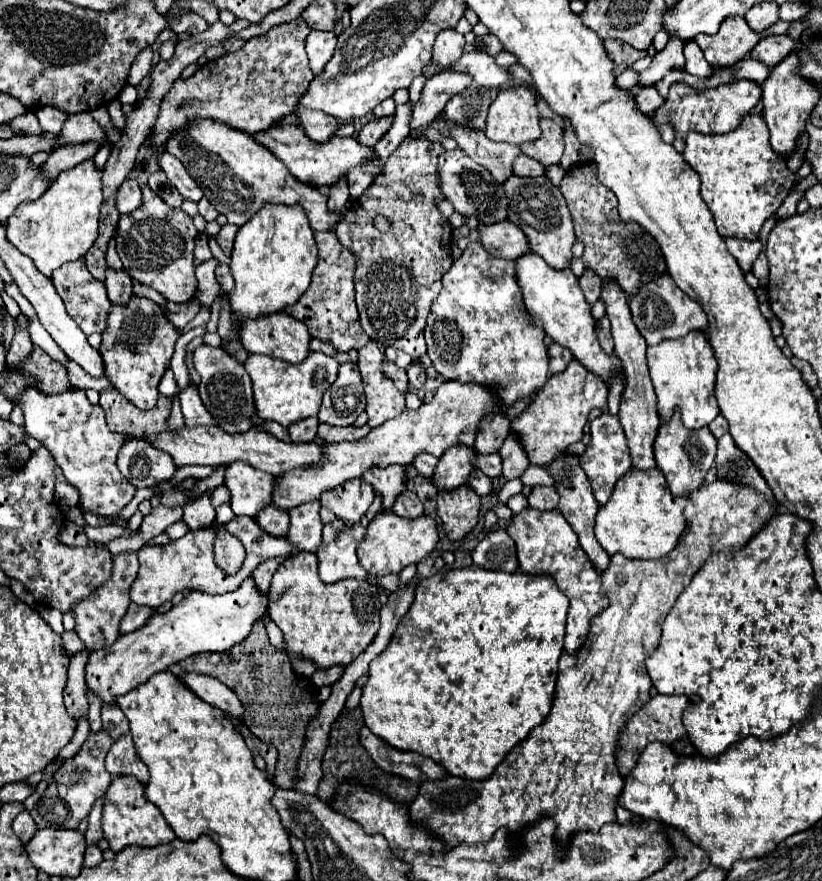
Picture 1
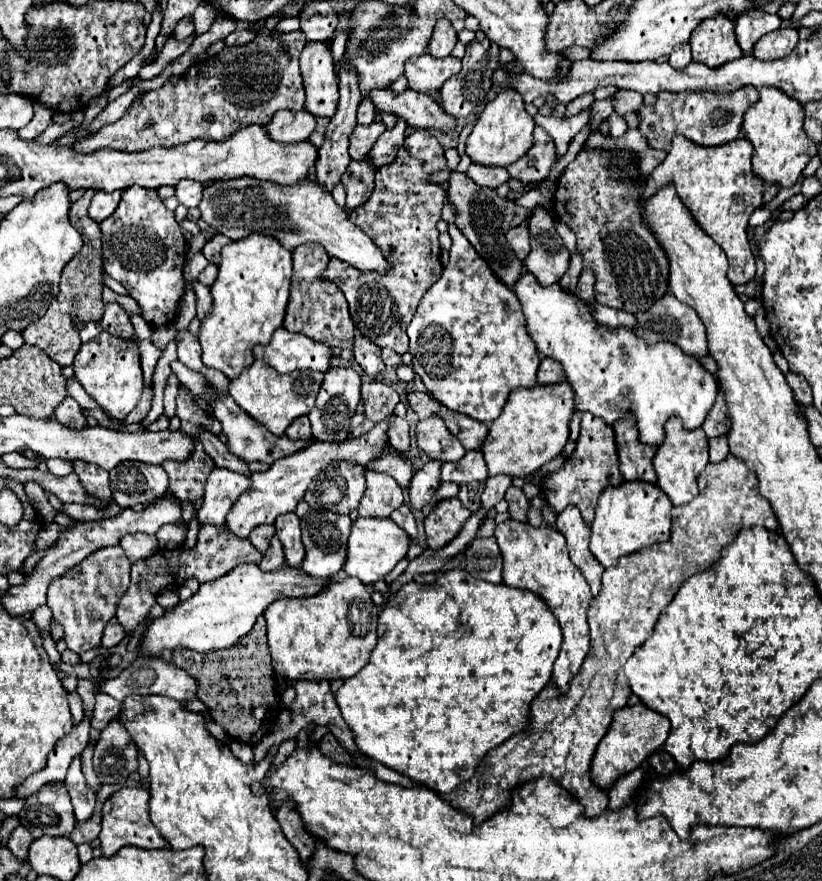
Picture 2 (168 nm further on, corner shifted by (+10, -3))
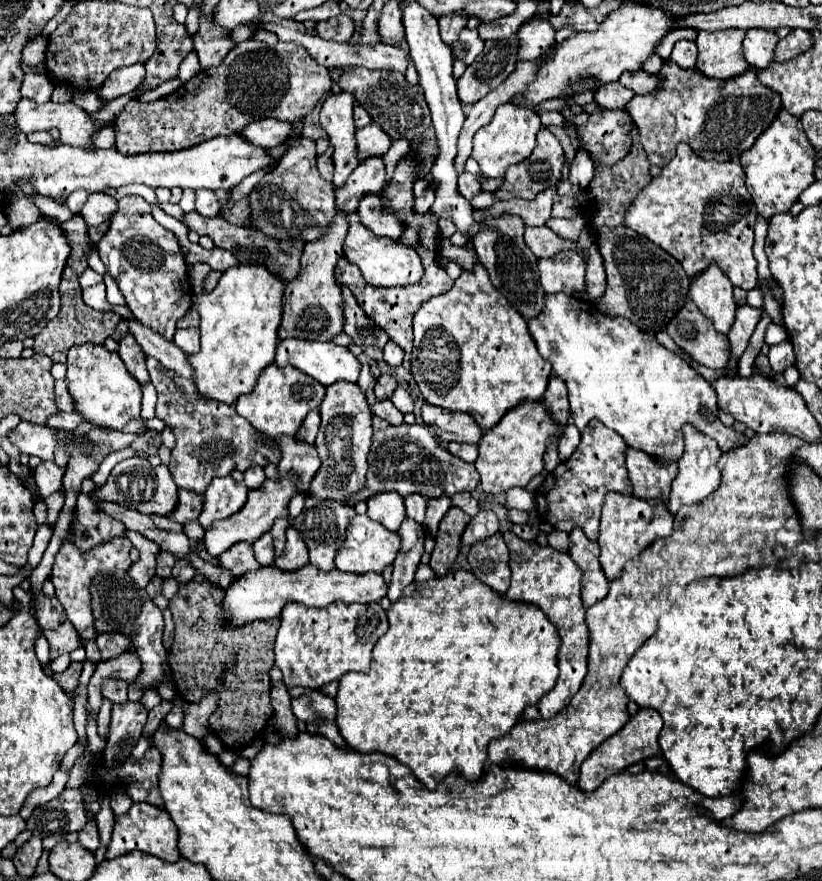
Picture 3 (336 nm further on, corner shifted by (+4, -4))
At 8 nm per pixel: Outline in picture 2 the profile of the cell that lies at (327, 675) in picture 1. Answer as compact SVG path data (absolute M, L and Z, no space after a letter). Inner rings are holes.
M301 680L301 682L295 682L295 690L297 690L297 696L293 700L293 704L289 706L289 712L291 712L291 722L283 728L279 728L277 732L273 734L267 734L261 744L257 744L253 747L254 750L254 761L258 763L265 758L269 751L271 744L281 744L283 740L287 738L297 738L297 734L301 730L305 730L309 724L315 724L315 726L325 726L329 728L329 732L333 736L337 736L337 740L349 750L349 752L355 752L355 744L353 744L353 734L349 730L349 726L345 724L345 720L341 718L341 712L339 712L339 706L335 702L335 696L329 688L329 682L327 680L321 680L321 682L309 682L309 680Z

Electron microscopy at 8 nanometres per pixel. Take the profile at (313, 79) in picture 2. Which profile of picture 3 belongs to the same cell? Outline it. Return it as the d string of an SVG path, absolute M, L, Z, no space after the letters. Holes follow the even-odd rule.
M329 93L323 101L319 125L327 131L329 141L335 149L333 163L335 163L335 177L333 185L343 187L347 177L359 165L355 153L355 125L353 125L353 95L351 93Z

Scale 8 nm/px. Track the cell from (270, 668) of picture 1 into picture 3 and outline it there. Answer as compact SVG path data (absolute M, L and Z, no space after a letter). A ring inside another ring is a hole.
M189 581L179 587L179 593L169 601L175 621L175 643L169 649L169 663L181 699L199 703L209 691L219 695L219 705L209 719L211 731L225 747L243 749L265 733L273 715L269 701L269 669L273 667L273 643L279 617L273 617L271 621L255 621L257 625L243 625L243 629L223 633L223 629L219 629L219 597L223 597L223 589L211 583L201 585Z

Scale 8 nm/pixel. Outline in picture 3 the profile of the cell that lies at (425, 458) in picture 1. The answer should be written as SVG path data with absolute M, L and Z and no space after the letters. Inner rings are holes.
M377 401L373 407L371 407L373 415L379 415L381 419L389 421L389 425L401 425L403 423L403 413L391 403L391 401Z

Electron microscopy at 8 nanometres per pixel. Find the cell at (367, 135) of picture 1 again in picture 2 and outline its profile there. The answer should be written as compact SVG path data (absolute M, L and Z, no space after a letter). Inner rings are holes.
M373 122L367 126L355 126L355 130L349 136L351 160L363 160L383 132L385 132L385 126L381 122Z

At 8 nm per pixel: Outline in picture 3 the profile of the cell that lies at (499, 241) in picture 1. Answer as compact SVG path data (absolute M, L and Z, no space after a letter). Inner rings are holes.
M525 227L525 245L535 253L535 257L551 257L561 249L577 249L575 241L565 241L557 237L549 227Z

